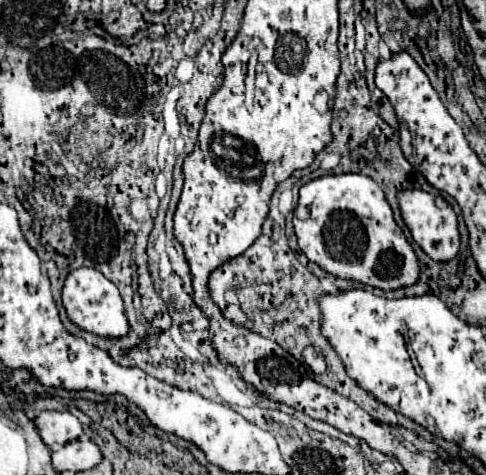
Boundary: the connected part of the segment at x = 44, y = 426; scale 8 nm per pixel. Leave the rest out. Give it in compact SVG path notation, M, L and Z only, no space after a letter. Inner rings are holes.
M40 412L34 418L34 426L38 428L40 438L50 448L64 446L66 442L76 440L82 434L82 424L70 412Z

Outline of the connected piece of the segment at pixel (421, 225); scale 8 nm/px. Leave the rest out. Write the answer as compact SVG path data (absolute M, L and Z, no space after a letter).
M400 190L398 192L398 204L402 212L402 220L408 226L414 242L432 258L438 262L452 260L458 254L460 248L460 234L458 234L458 222L452 206L438 194L430 194L424 190Z

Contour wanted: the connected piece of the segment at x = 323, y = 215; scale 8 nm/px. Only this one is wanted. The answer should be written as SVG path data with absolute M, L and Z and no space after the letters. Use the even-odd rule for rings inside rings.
M328 174L302 184L300 200L294 210L294 230L298 246L308 256L308 260L316 262L322 270L338 278L356 280L364 286L374 286L380 290L396 290L402 286L412 286L420 276L418 258L398 224L394 222L392 208L386 202L384 192L372 178L364 174Z

